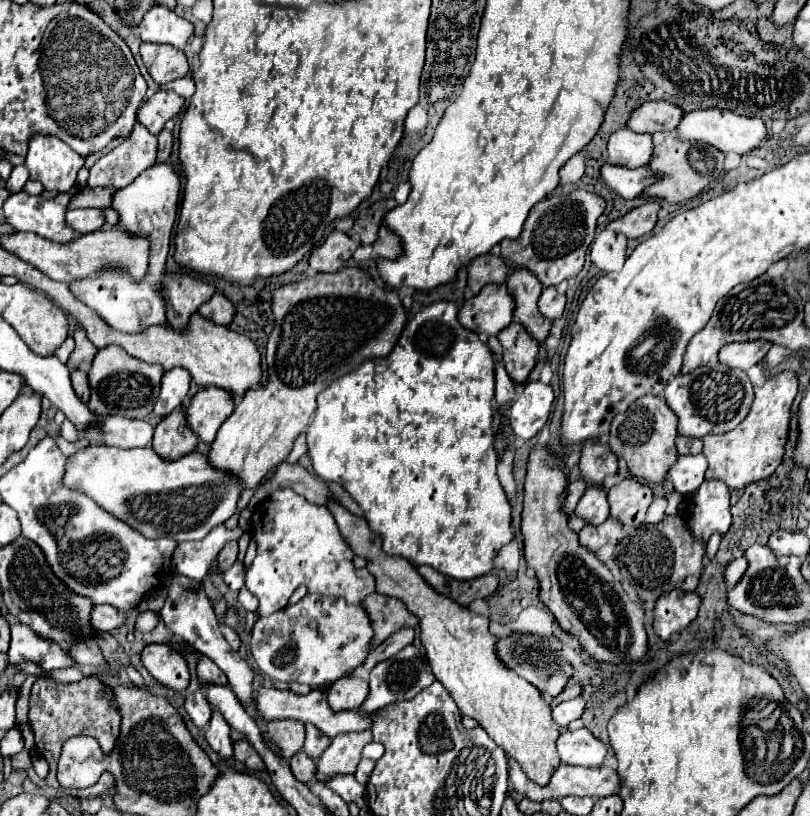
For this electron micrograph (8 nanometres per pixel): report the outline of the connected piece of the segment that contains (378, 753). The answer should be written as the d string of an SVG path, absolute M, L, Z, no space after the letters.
M372 741L367 744L362 750L362 756L364 758L372 758L372 760L378 760L384 754L384 746L380 743Z

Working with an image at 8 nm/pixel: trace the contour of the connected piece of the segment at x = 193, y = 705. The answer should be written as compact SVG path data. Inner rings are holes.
M194 692L194 694L186 696L184 708L186 708L188 716L192 718L192 722L194 722L198 728L206 730L208 720L210 720L210 716L212 716L212 708L210 708L206 696L204 696L202 692Z

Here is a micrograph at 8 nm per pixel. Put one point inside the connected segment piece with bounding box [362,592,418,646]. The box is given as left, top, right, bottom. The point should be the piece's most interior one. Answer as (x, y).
(387, 614)

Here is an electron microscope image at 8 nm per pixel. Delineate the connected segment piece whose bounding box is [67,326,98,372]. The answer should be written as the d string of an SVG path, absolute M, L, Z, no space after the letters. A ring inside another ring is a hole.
M78 326L75 332L73 335L75 348L68 359L67 366L69 369L79 369L88 372L98 349L92 342L87 341L88 338L83 327Z

